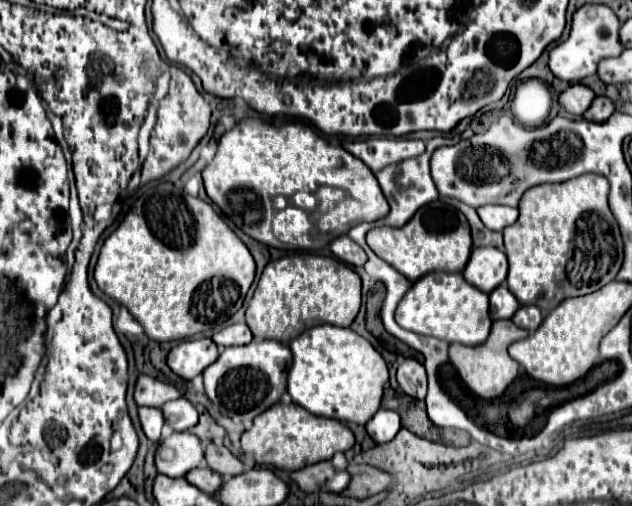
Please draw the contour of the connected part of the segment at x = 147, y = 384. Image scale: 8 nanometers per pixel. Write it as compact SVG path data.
M144 374L138 376L136 392L134 392L134 400L136 400L138 406L162 408L168 400L176 400L180 396L182 396L180 390L176 386L172 386L172 384L160 382L160 380L144 376Z

